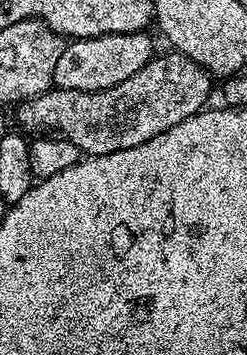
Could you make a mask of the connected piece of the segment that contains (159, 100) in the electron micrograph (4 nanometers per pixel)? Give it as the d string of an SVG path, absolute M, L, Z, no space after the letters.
M159 53L144 69L136 72L136 76L128 76L121 84L96 94L51 88L21 103L17 107L21 129L30 136L67 138L83 155L93 156L136 148L136 144L144 144L144 140L152 140L152 136L176 128L180 120L188 120L188 116L207 109L212 76L188 56L169 53Z

